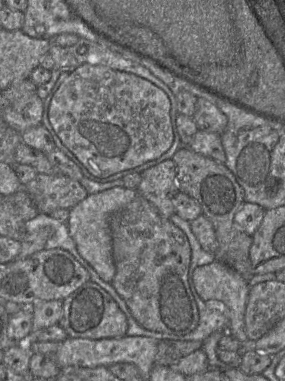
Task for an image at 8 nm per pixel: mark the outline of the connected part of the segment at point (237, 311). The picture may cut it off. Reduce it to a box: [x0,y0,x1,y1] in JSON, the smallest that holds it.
[193,260,253,348]

